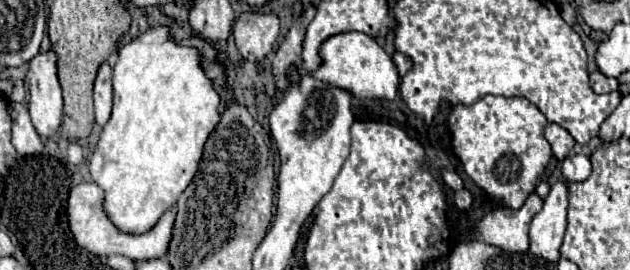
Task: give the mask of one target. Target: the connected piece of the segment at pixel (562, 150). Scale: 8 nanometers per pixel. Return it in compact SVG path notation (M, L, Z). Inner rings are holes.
M547 124L545 126L545 138L551 144L551 150L553 150L557 160L563 160L571 152L571 148L575 146L573 136L565 128L561 128L557 124Z

